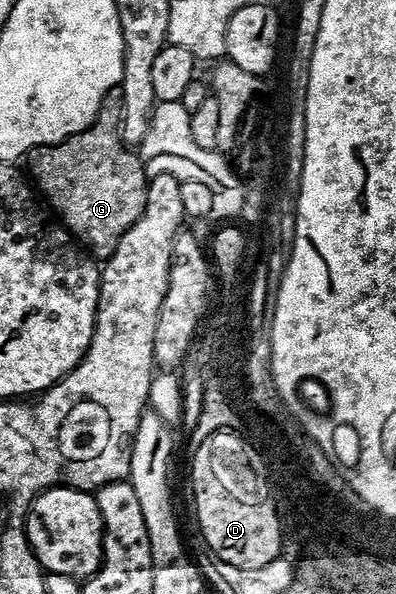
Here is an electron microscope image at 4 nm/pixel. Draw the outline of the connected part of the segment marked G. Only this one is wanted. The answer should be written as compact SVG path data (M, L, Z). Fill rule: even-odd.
M115 90L102 99L98 117L90 127L61 140L59 144L39 148L28 156L28 176L36 185L41 199L54 207L53 215L79 245L102 262L116 250L120 238L138 221L140 214L144 214L146 205L148 179L145 166L123 144L121 123L122 94Z

